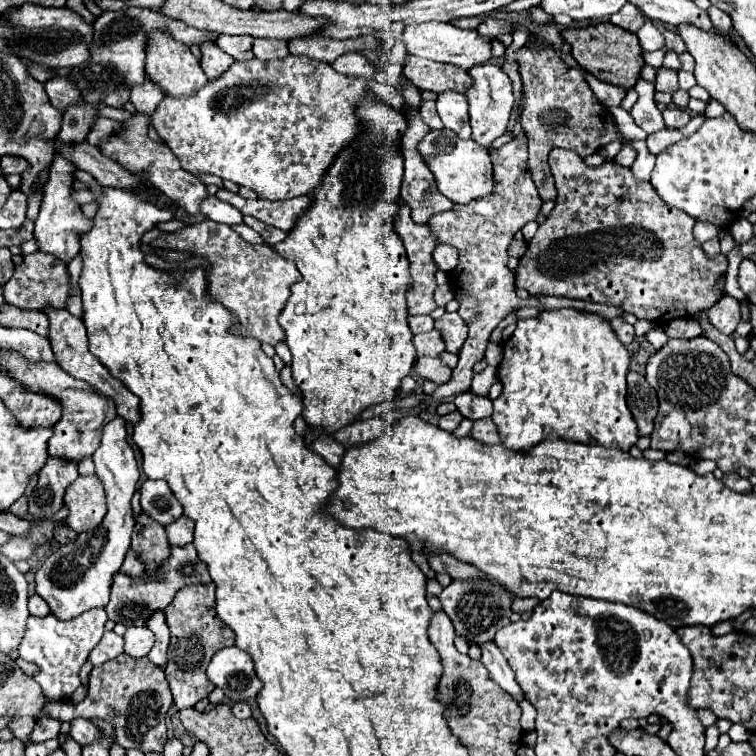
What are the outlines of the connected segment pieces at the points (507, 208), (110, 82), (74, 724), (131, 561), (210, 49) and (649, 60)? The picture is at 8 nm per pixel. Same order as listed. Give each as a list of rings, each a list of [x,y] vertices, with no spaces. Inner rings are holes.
[[[521,132],[511,142],[503,144],[497,150],[491,150],[489,154],[495,178],[493,192],[473,200],[471,204],[455,204],[451,210],[435,214],[427,222],[439,244],[451,244],[459,252],[459,264],[447,276],[449,284],[455,290],[455,300],[459,302],[457,314],[469,326],[469,338],[459,352],[459,364],[453,370],[453,376],[447,384],[435,390],[433,398],[449,398],[471,388],[473,366],[475,362],[483,360],[489,336],[505,316],[523,306],[535,307],[539,312],[545,310],[535,297],[534,300],[521,300],[517,296],[515,276],[507,266],[507,248],[515,232],[521,230],[529,220],[535,220],[543,204],[527,170],[527,136]]]
[[[125,6],[115,12],[103,12],[93,22],[93,42],[89,46],[89,60],[79,64],[71,70],[67,76],[79,92],[115,92],[119,88],[133,88],[145,82],[145,54],[147,54],[147,42],[149,34],[163,32],[177,42],[183,42],[185,46],[203,46],[205,42],[215,42],[215,32],[203,32],[189,28],[187,24],[179,20],[171,20],[163,16],[161,12],[155,12],[151,8],[139,8],[139,6]]]
[[[75,718],[75,720],[71,720],[71,738],[77,742],[77,744],[81,744],[81,746],[87,746],[87,744],[91,744],[91,742],[97,742],[97,740],[101,740],[101,734],[99,734],[101,730],[99,728],[95,728],[89,720],[85,720],[85,718]]]
[[[129,550],[127,554],[125,554],[125,562],[123,562],[123,566],[121,566],[121,570],[119,572],[123,572],[123,574],[127,574],[127,576],[131,576],[131,578],[143,578],[143,564],[137,560],[137,554],[133,552],[133,550]]]
[[[217,44],[215,46],[203,46],[201,50],[203,58],[201,58],[201,68],[205,70],[209,80],[219,78],[223,72],[227,72],[233,66],[233,58],[229,54],[225,54]]]
[[[666,45],[654,52],[644,52],[643,59],[647,65],[653,66],[654,68],[659,68],[663,65],[663,60],[665,54],[667,53]]]

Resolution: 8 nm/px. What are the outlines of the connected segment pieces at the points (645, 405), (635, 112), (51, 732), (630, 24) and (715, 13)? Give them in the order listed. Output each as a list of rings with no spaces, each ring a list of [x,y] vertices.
[[[637,372],[627,374],[627,406],[639,426],[639,436],[649,436],[653,430],[653,420],[657,416],[657,394]]]
[[[639,80],[635,84],[635,92],[639,94],[639,100],[637,104],[631,108],[631,116],[633,120],[647,132],[647,134],[653,134],[657,130],[661,130],[665,126],[663,122],[663,116],[661,116],[661,110],[657,108],[657,102],[653,100],[653,94],[655,94],[655,86],[647,80]]]
[[[39,718],[29,742],[45,742],[57,738],[59,730],[61,730],[61,722],[57,718]]]
[[[627,2],[617,14],[613,14],[613,16],[609,18],[609,22],[615,24],[615,26],[623,26],[625,30],[637,32],[637,30],[645,24],[645,16],[641,14],[641,10],[639,10],[637,6],[633,6],[633,4]]]
[[[711,6],[711,8],[709,8],[709,18],[711,18],[711,22],[713,22],[713,26],[715,26],[717,30],[729,32],[729,30],[733,28],[731,18],[729,18],[723,10],[719,10],[719,8],[715,8],[715,6]]]

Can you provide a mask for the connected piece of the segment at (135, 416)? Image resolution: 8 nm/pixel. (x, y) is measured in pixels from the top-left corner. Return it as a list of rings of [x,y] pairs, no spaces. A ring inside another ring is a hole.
[[[45,306],[43,314],[49,318],[49,342],[53,346],[55,352],[55,362],[69,372],[71,376],[89,382],[95,390],[99,390],[101,394],[105,394],[107,398],[111,398],[117,406],[117,414],[121,418],[125,418],[127,422],[137,422],[139,420],[139,398],[135,394],[131,394],[121,382],[115,382],[115,378],[111,378],[109,370],[99,362],[99,358],[95,358],[89,350],[87,350],[87,328],[83,326],[81,318],[71,316],[65,308],[53,308],[53,306]]]

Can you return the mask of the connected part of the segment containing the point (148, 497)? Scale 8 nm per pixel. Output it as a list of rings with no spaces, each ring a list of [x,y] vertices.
[[[145,480],[141,484],[141,508],[147,516],[157,520],[159,524],[167,526],[183,516],[181,504],[173,498],[165,480]]]

